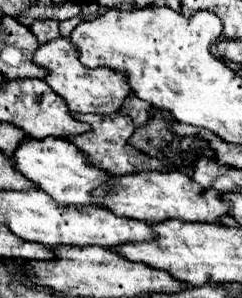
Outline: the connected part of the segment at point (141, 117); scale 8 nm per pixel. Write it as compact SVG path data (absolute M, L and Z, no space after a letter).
M131 94L131 96L123 102L123 108L121 108L123 114L129 114L129 116L131 116L131 120L135 122L135 126L143 124L143 122L151 116L149 110L151 110L151 106L149 106L145 100L137 98L135 94Z

